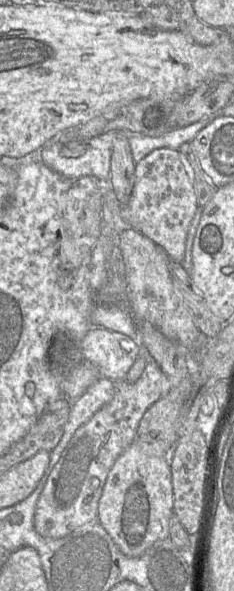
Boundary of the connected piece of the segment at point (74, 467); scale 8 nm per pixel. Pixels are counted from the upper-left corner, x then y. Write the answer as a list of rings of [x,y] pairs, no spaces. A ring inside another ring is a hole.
[[[141,348],[147,363],[140,378],[133,383],[116,382],[114,396],[92,418],[80,426],[53,467],[39,496],[34,528],[46,538],[62,538],[98,521],[98,504],[108,474],[118,457],[135,441],[145,412],[170,391],[170,382],[153,357]]]

